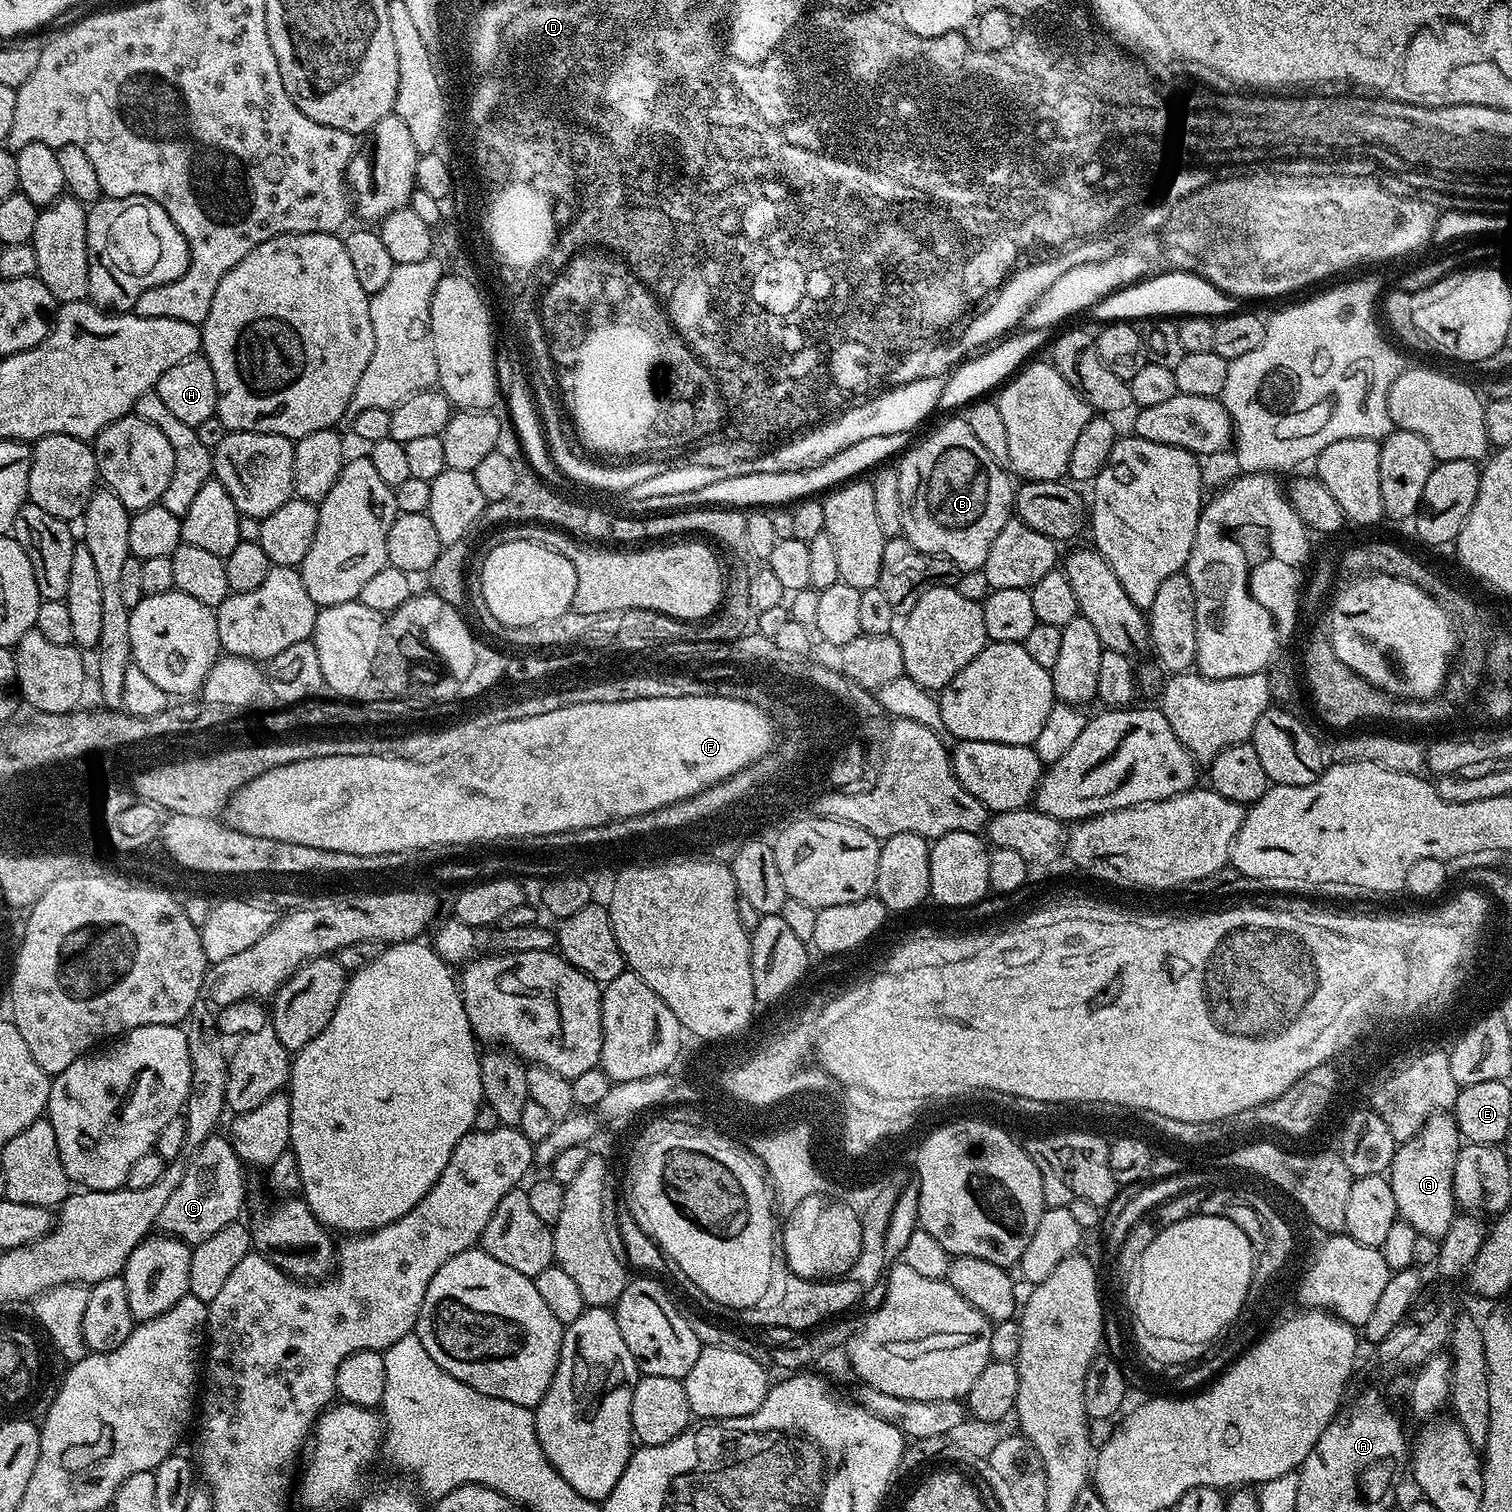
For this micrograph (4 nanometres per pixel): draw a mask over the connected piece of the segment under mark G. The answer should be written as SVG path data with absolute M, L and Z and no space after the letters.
M1437 1112L1420 1127L1414 1138L1403 1141L1396 1149L1387 1178L1394 1190L1397 1217L1414 1226L1417 1236L1444 1236L1446 1230L1450 1230L1450 1222L1458 1215L1454 1194L1454 1162L1458 1162L1461 1147L1462 1137L1455 1119L1448 1112Z

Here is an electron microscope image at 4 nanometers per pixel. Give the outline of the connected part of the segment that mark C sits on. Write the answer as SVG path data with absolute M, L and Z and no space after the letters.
M213 1134L206 1138L206 1142L201 1144L187 1157L182 1174L182 1182L174 1194L170 1194L166 1206L162 1206L162 1214L158 1221L158 1228L163 1235L174 1236L178 1240L183 1240L189 1246L200 1244L210 1234L218 1234L222 1226L230 1226L241 1219L240 1211L244 1208L244 1172L245 1165L240 1163L238 1154L232 1148L232 1141L224 1134Z

